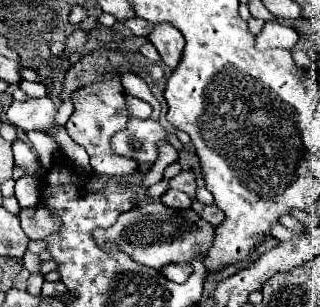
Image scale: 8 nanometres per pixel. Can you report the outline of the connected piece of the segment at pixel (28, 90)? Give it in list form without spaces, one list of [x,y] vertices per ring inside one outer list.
[[[21,81],[21,83],[19,83],[19,87],[21,87],[21,89],[23,89],[23,93],[25,93],[25,95],[29,95],[29,97],[43,97],[43,95],[47,95],[47,87],[45,87],[43,83]]]

